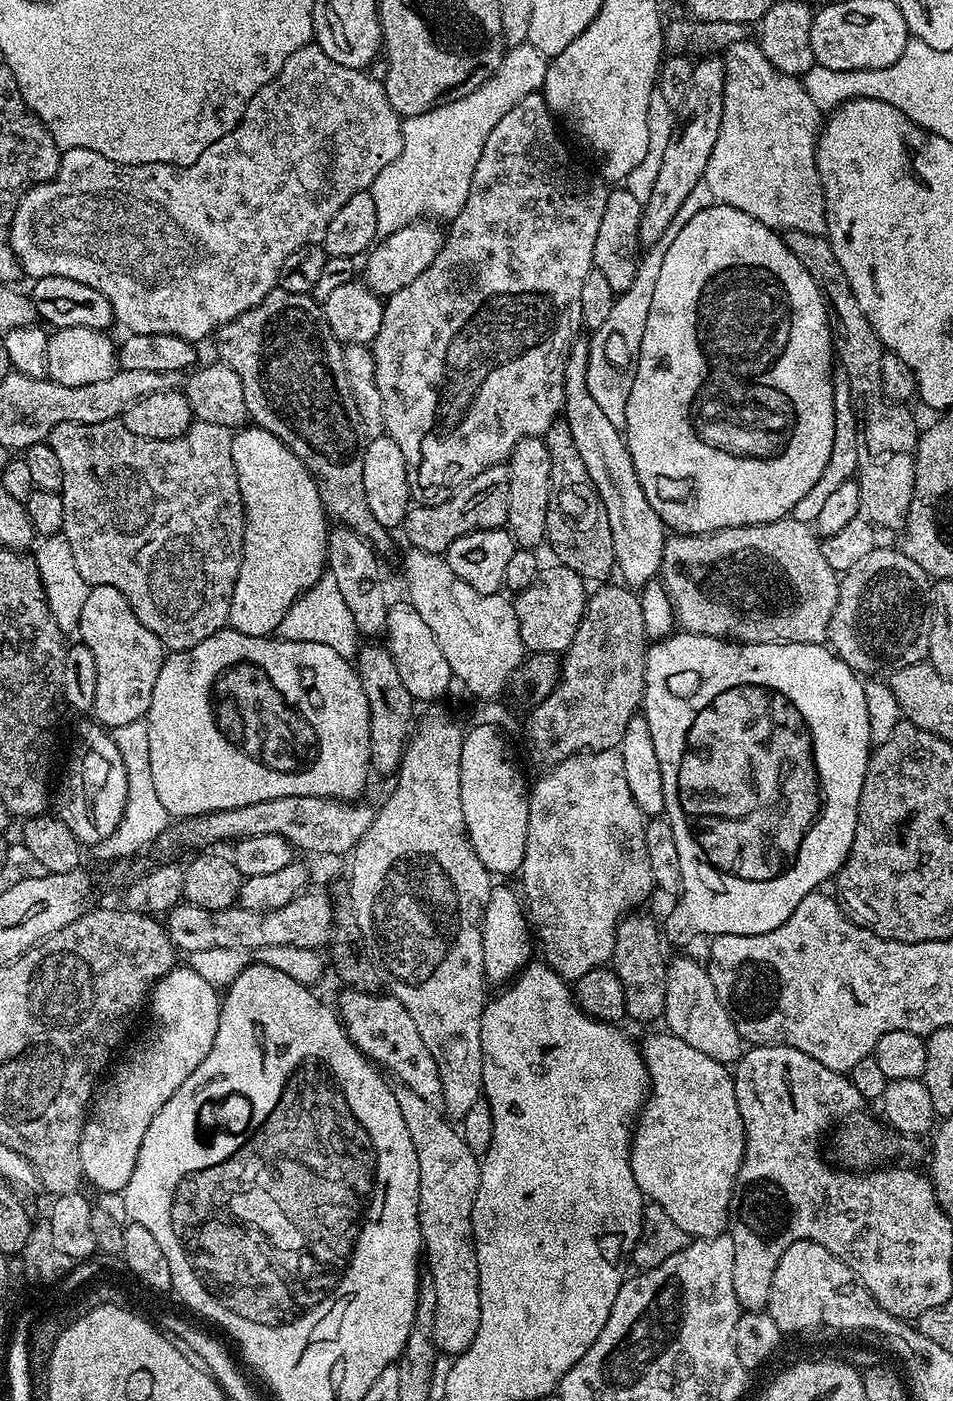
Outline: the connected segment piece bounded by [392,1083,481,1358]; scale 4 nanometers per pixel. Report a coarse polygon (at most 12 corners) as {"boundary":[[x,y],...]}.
{"boundary":[[392,1088],[418,1154],[434,1339],[474,1342],[481,1157],[440,1108]]}

